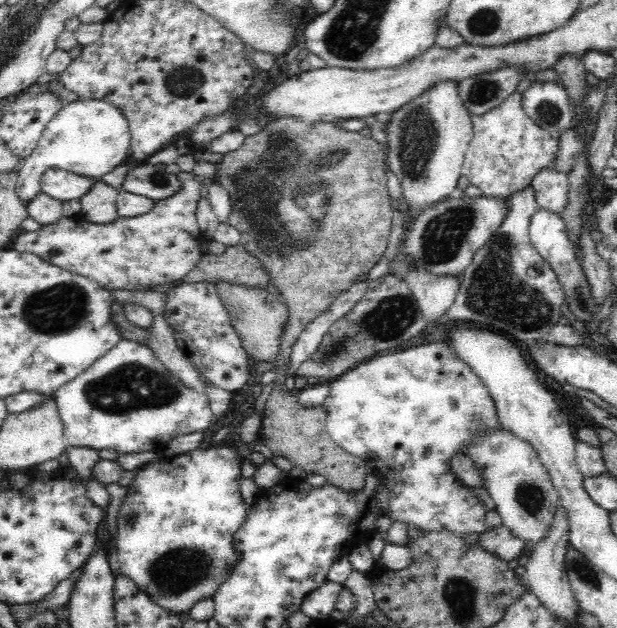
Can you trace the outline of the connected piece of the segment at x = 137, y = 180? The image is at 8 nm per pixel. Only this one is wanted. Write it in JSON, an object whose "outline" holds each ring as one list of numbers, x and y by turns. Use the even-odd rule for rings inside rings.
{"outline":[[150,163,130,166,120,187,120,190,127,193,148,197,154,201,173,195,177,189,177,174,168,173,165,168,157,169,157,165]]}

